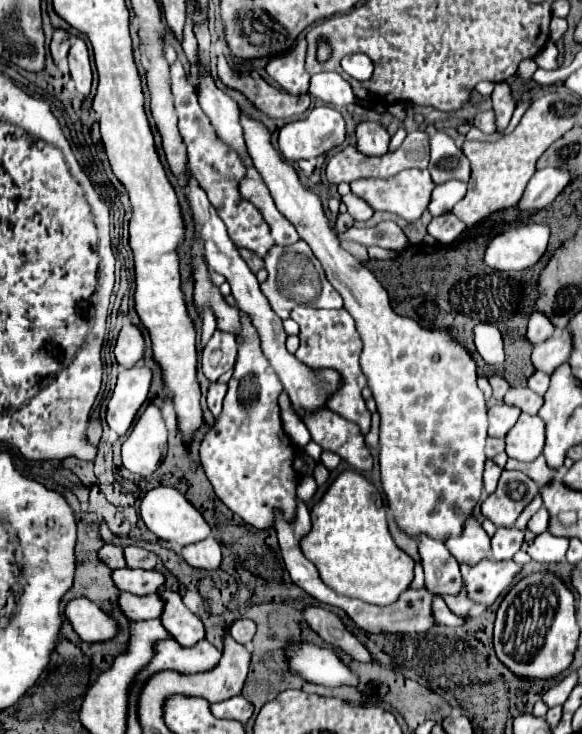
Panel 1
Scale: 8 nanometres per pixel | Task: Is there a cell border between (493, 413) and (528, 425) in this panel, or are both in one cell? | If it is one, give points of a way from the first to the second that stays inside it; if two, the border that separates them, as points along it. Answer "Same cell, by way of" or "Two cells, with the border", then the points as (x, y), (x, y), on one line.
Two cells, with the border (505, 438), (509, 429), (518, 421), (521, 413)

